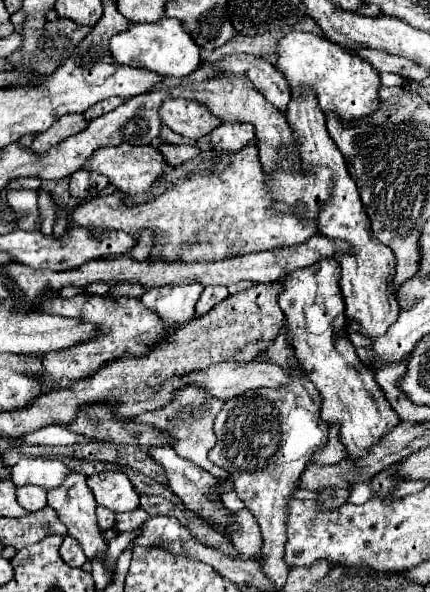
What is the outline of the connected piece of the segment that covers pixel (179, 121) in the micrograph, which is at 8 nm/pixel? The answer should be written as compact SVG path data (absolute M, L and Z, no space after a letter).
M182 98L164 100L160 108L160 116L170 130L192 140L198 140L210 134L216 126L222 124L222 120L212 116L204 106Z

